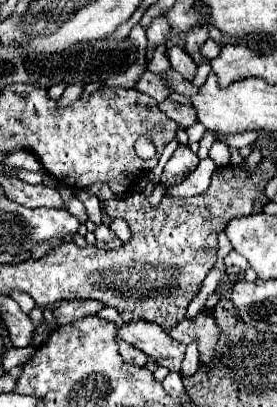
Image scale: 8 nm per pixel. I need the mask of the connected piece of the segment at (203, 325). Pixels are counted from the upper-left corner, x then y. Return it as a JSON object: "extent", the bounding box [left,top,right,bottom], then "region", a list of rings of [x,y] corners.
{"extent":[169,312,219,364],"region":[[[201,312],[197,314],[195,320],[181,320],[173,328],[169,328],[169,336],[183,344],[197,340],[201,352],[201,364],[209,364],[213,358],[213,346],[217,342],[219,328],[215,326],[215,318],[211,318],[209,312]]]}

